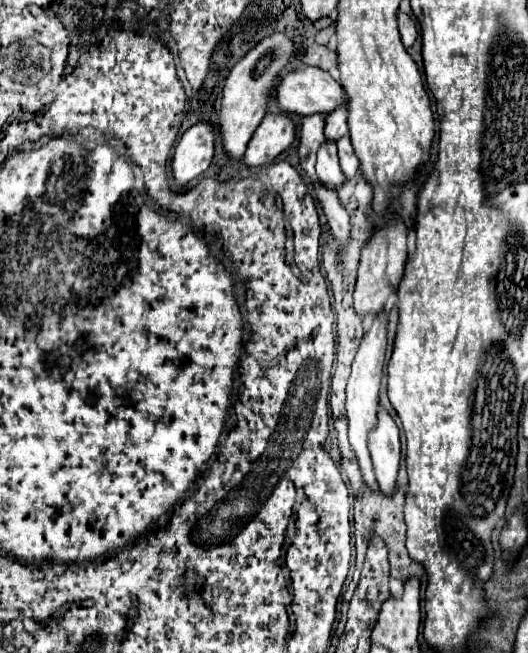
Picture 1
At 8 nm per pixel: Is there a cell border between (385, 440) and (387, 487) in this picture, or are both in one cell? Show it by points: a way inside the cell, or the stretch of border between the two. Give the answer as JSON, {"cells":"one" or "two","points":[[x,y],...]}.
{"cells":"one","points":[[387,464]]}

